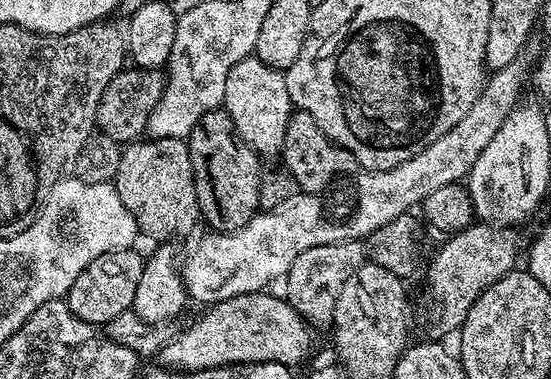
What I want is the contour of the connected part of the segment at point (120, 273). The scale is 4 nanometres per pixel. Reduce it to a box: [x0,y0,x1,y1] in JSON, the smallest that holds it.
[66,248,145,328]

